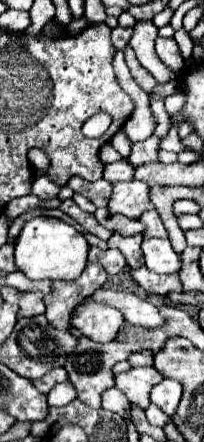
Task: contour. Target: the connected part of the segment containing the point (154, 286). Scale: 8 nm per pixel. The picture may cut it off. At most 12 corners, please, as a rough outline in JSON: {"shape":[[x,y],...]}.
{"shape":[[147,267],[131,275],[147,293],[183,291],[179,273],[159,275]]}

